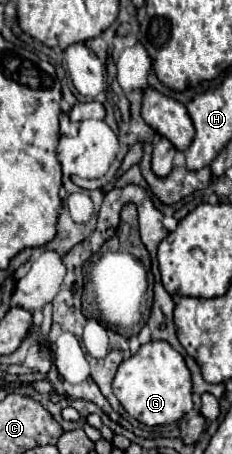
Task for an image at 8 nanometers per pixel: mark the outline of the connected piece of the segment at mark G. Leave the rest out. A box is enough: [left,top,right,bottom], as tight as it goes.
[114,340,192,426]

